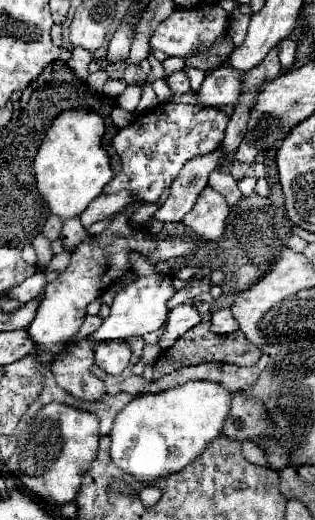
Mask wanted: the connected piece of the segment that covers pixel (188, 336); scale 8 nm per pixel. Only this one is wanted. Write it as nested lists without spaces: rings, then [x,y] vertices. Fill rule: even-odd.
[[[196,324],[194,328],[190,328],[184,336],[180,336],[172,348],[164,350],[162,356],[156,360],[154,366],[154,378],[158,380],[162,374],[174,372],[182,366],[196,366],[202,362],[234,362],[240,366],[250,366],[256,364],[260,358],[260,348],[252,342],[248,342],[248,338],[242,332],[234,332],[234,334],[226,334],[226,336],[218,336],[214,332],[210,332],[210,324]]]

